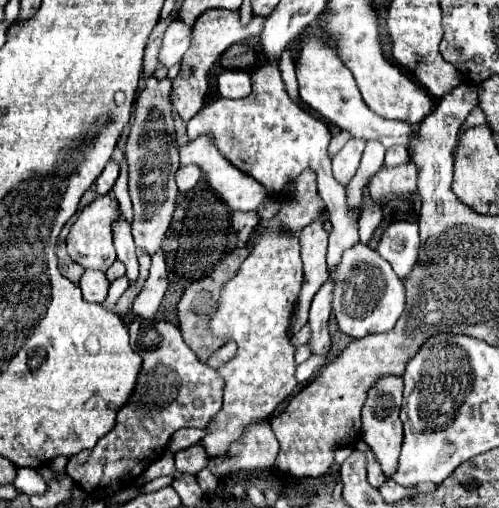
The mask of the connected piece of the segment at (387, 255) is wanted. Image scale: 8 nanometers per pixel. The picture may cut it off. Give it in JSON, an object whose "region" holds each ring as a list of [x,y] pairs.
{"region":[[[394,222],[390,224],[378,244],[378,254],[390,262],[392,270],[400,280],[406,280],[418,264],[420,232],[416,222]]]}

